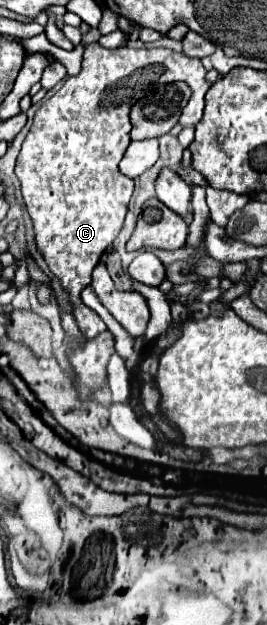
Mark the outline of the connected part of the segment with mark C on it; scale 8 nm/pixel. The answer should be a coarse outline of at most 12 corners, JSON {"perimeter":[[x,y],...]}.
{"perimeter":[[170,49],[84,51],[16,161],[36,247],[84,337],[82,303],[120,233],[128,109],[184,81],[212,83]]}

